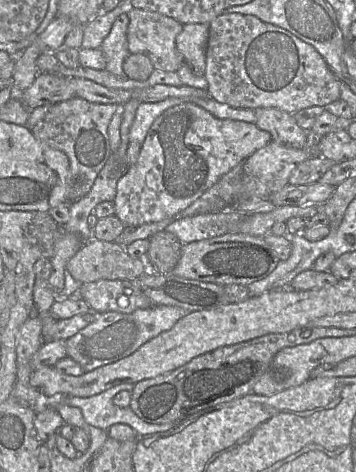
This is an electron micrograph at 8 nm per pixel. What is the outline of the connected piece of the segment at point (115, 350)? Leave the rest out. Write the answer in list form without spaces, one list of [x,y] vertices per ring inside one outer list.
[[[154,305],[129,314],[113,311],[95,314],[89,325],[66,340],[67,356],[77,362],[84,373],[90,372],[131,355],[149,340],[170,330],[188,313],[191,312],[176,306]]]

